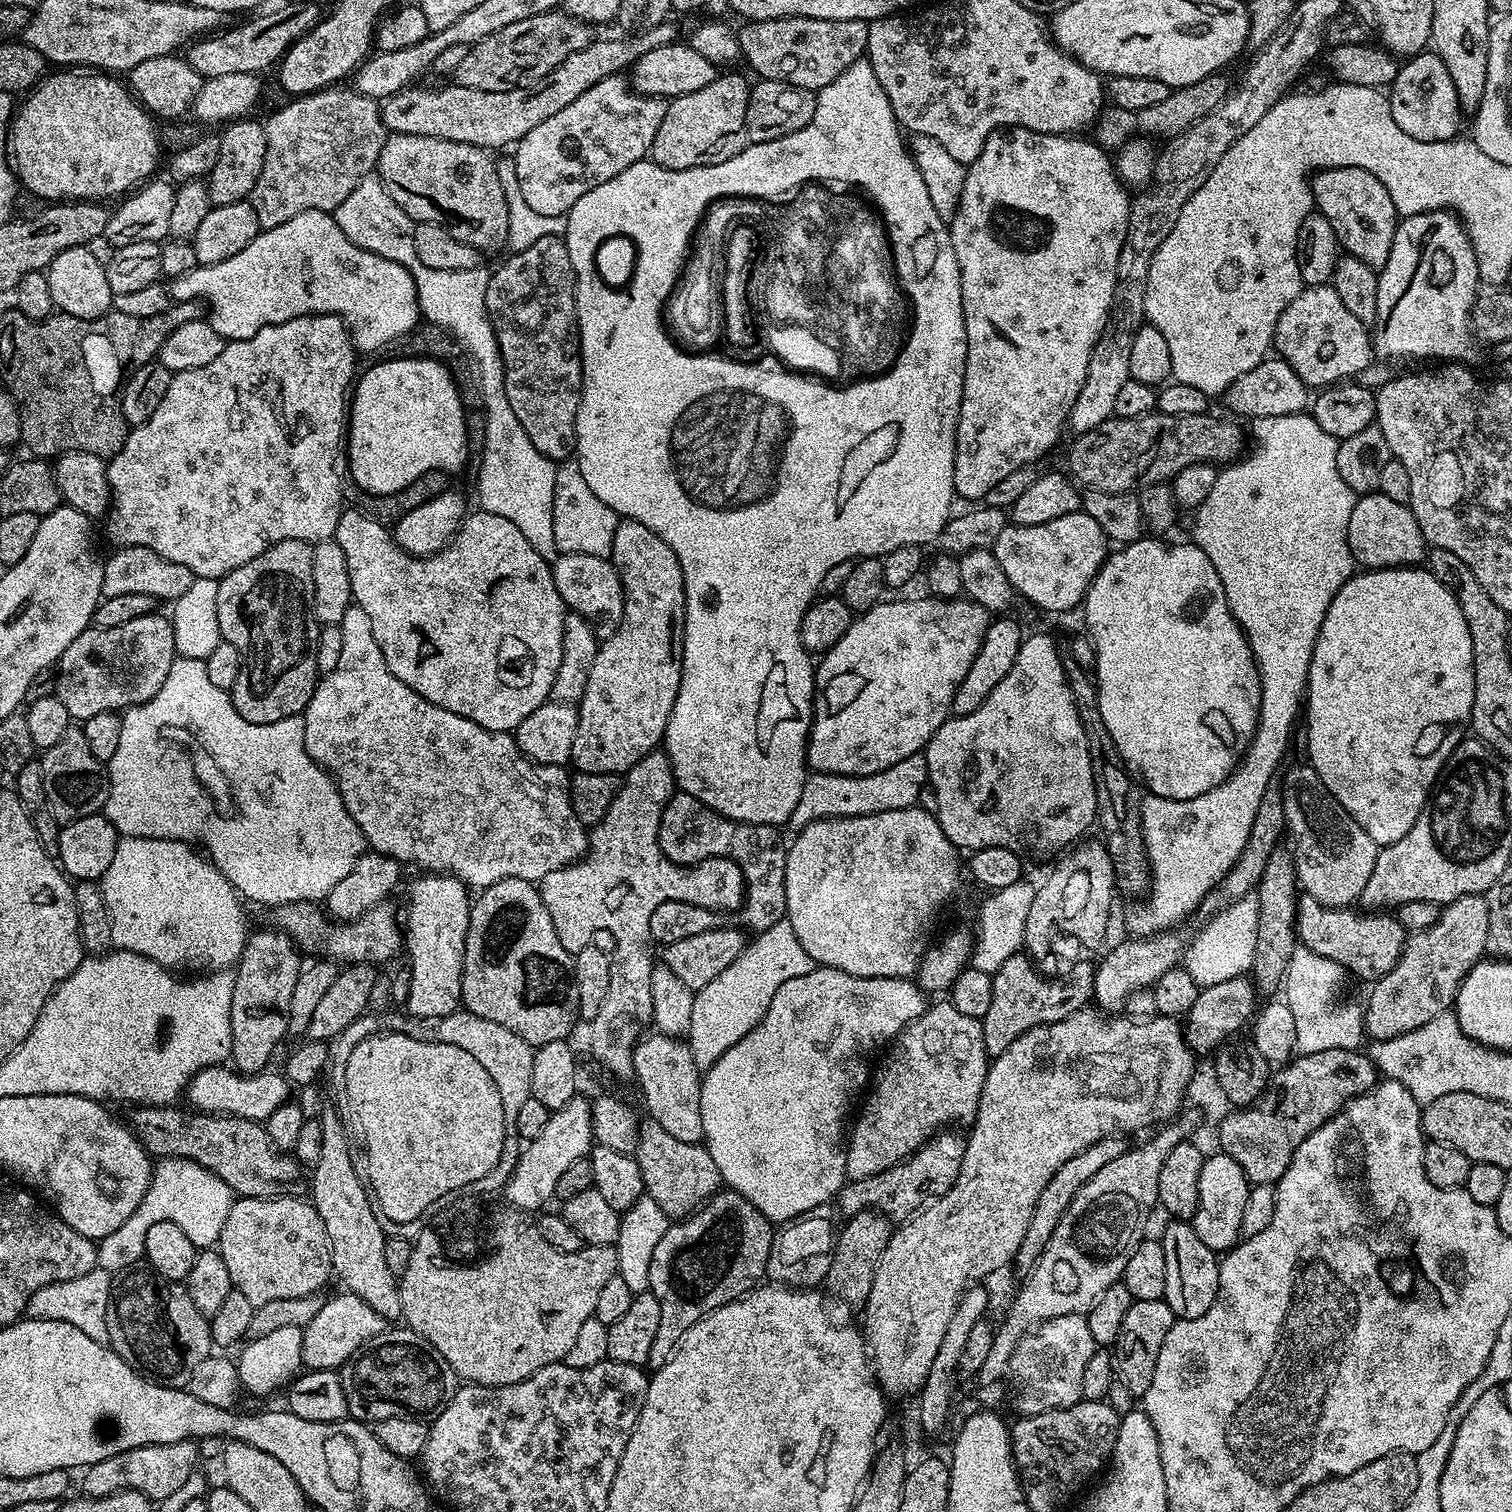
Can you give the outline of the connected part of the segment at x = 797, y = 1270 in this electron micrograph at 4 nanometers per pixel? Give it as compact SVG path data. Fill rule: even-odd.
M816 1206L803 1216L781 1223L772 1234L767 1275L789 1288L819 1289L828 1279L832 1248L836 1245L838 1224L832 1221L835 1216L838 1216L835 1207Z

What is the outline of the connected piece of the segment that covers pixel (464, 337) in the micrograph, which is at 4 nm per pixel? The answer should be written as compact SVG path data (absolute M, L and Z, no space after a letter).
M373 174L362 178L354 190L338 206L334 213L338 227L341 228L342 234L350 238L354 246L362 250L370 250L390 262L398 262L414 278L416 287L416 301L420 306L420 315L425 321L442 330L446 330L452 335L453 340L461 349L464 348L472 355L472 360L476 363L476 372L480 375L480 400L484 403L482 415L484 417L484 442L480 456L480 473L476 476L476 496L480 499L479 507L490 514L498 514L498 518L507 518L513 526L518 526L518 530L525 536L526 542L542 554L546 561L556 559L556 543L554 542L554 482L556 481L557 461L546 458L534 442L522 430L522 422L518 422L514 409L510 407L510 398L506 398L504 389L504 363L502 354L498 350L498 338L494 334L494 326L488 317L486 310L486 286L490 275L487 267L481 266L471 268L465 272L455 272L454 270L434 270L434 266L426 266L422 258L418 258L418 249L414 247L414 230L417 221L414 221L405 214L390 198L386 186L380 181L379 175Z

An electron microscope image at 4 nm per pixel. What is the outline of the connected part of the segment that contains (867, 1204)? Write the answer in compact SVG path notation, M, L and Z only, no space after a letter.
M956 1130L937 1132L913 1156L909 1156L905 1163L896 1164L877 1176L867 1176L861 1180L849 1179L836 1196L835 1207L845 1217L865 1210L880 1212L893 1222L903 1222L908 1217L915 1216L920 1209L927 1208L933 1200L946 1195L958 1178L966 1140L963 1135L959 1136L952 1131Z

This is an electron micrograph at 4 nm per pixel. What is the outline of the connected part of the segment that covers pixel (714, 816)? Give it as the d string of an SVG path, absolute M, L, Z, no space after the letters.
M677 791L668 800L668 805L664 807L664 813L662 814L662 822L660 823L660 849L666 854L668 860L673 860L675 864L682 864L685 866L691 866L693 864L701 864L703 860L710 860L717 856L725 856L727 860L732 860L742 870L744 875L744 887L746 889L744 894L744 902L740 905L739 909L731 914L725 914L722 912L711 912L705 908L699 908L697 904L683 904L682 902L662 902L662 906L658 906L658 910L654 910L654 914L650 914L650 934L653 941L659 942L661 945L674 942L678 938L694 938L694 934L706 934L706 930L714 930L715 928L734 928L737 927L741 930L763 930L774 926L774 922L785 919L788 915L786 910L786 840L780 837L781 829L779 827L770 824L744 824L740 820L727 820L724 816L719 816L716 811L710 806L706 806L702 802L698 802L698 798L694 798L690 794Z

